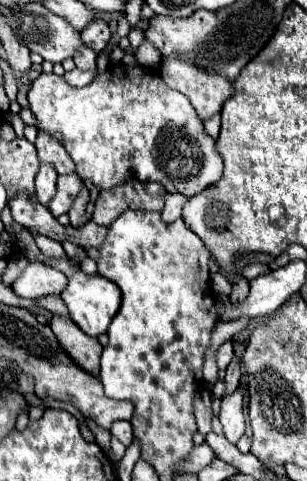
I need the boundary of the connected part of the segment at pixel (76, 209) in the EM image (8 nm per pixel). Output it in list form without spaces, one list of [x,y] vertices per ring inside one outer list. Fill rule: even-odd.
[[[83,187],[83,189],[81,189],[81,193],[75,197],[73,207],[71,207],[71,211],[69,211],[69,217],[71,217],[71,225],[73,225],[73,227],[77,227],[77,225],[79,225],[79,221],[81,221],[81,217],[83,217],[83,213],[85,213],[87,203],[89,203],[89,189],[87,189],[87,187]]]

